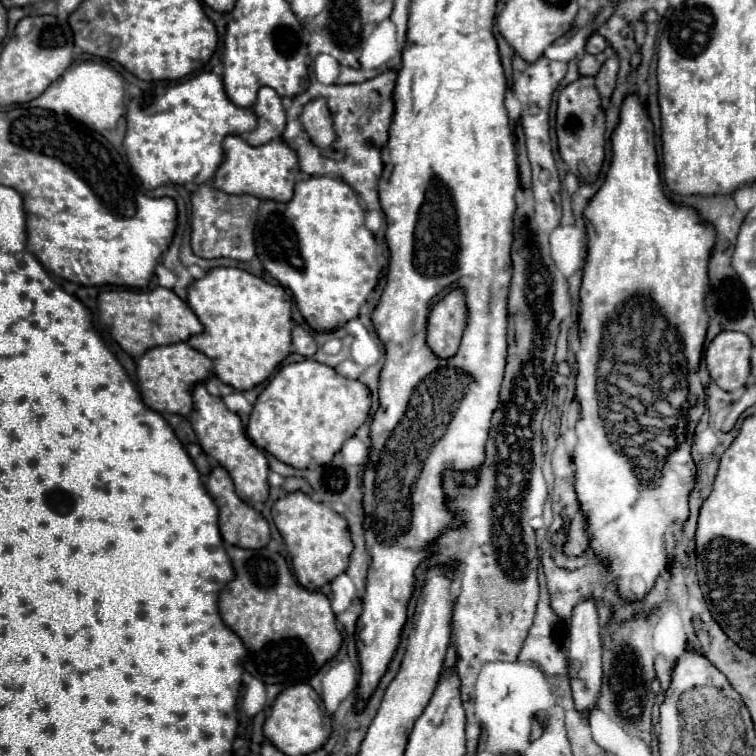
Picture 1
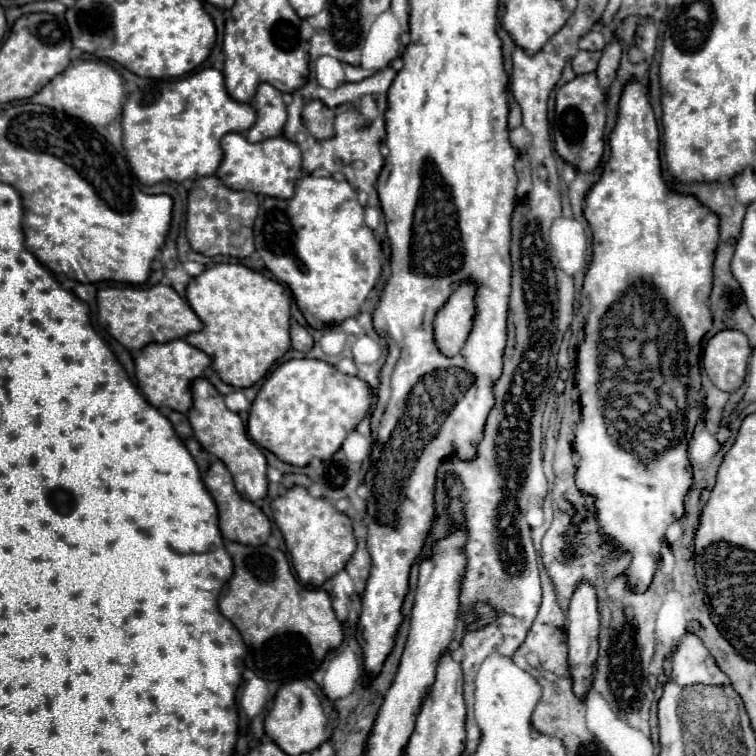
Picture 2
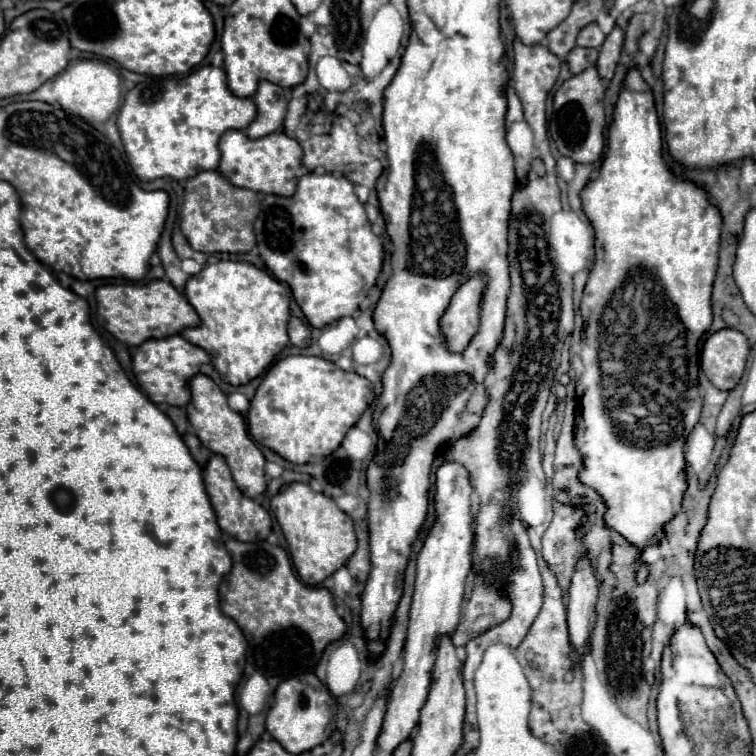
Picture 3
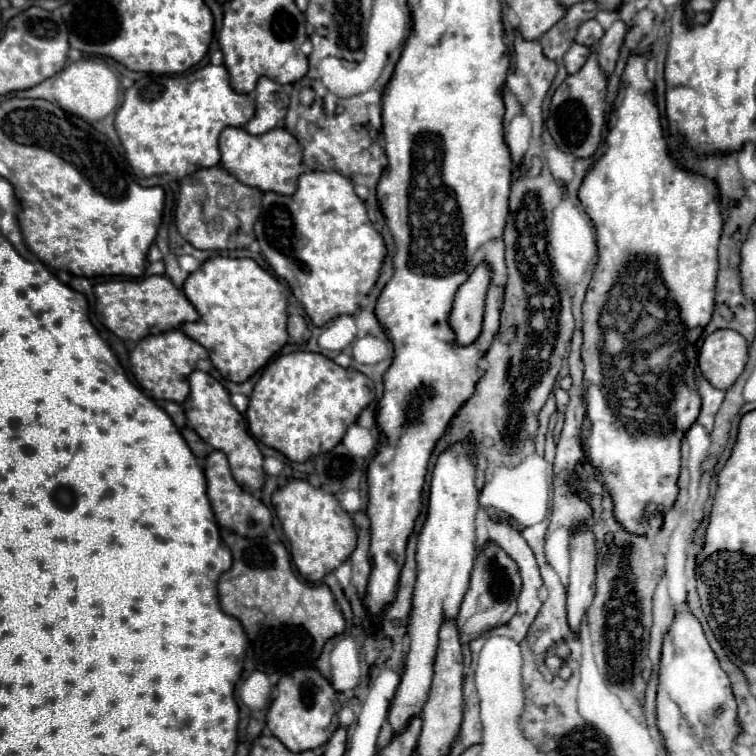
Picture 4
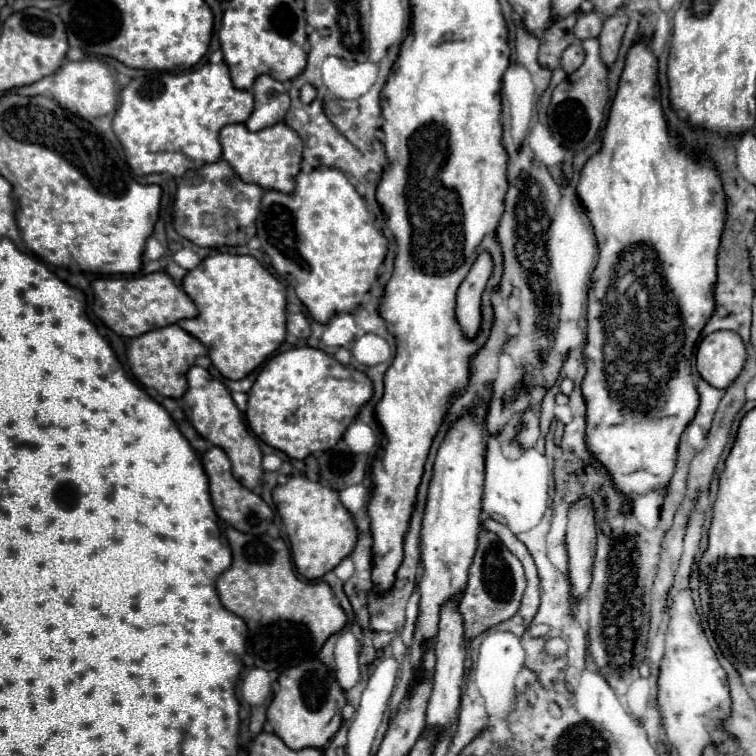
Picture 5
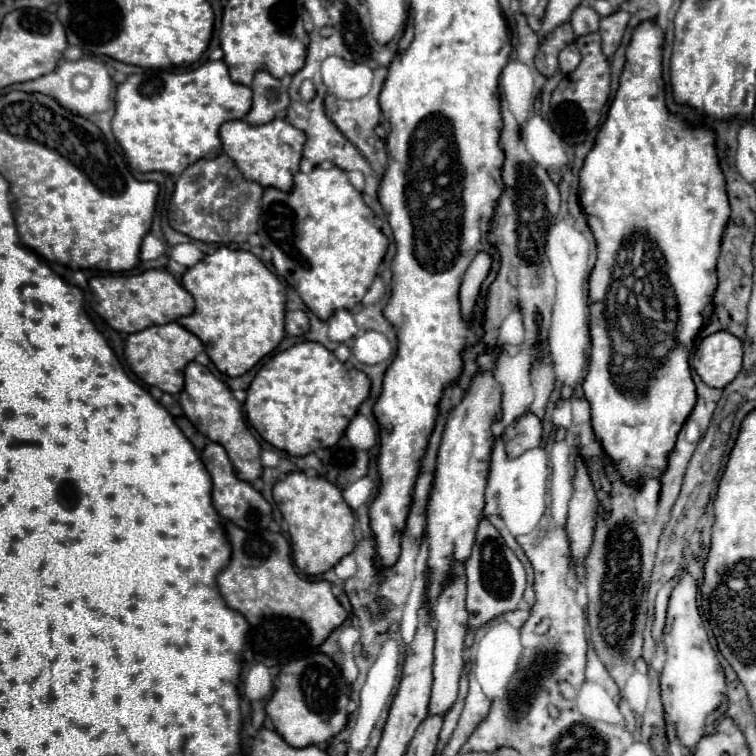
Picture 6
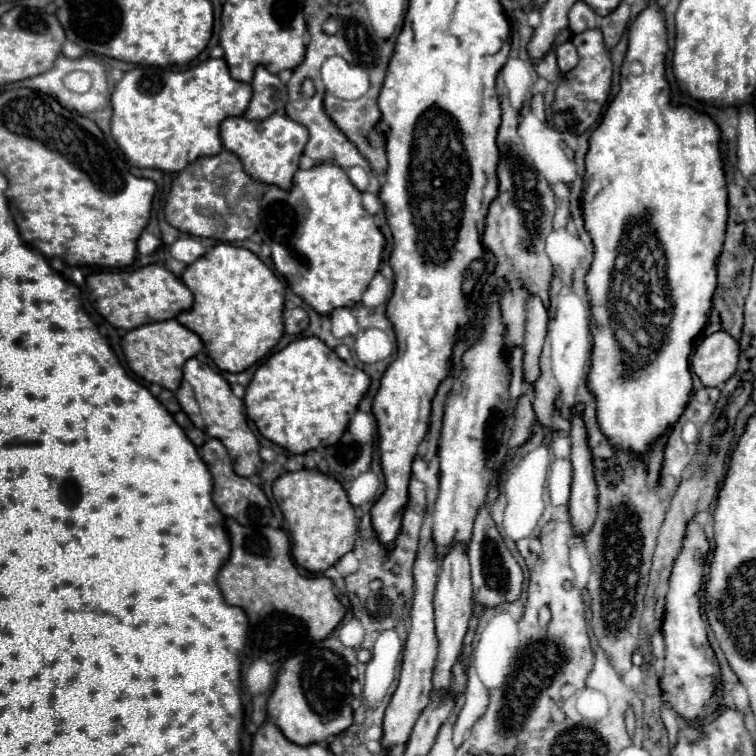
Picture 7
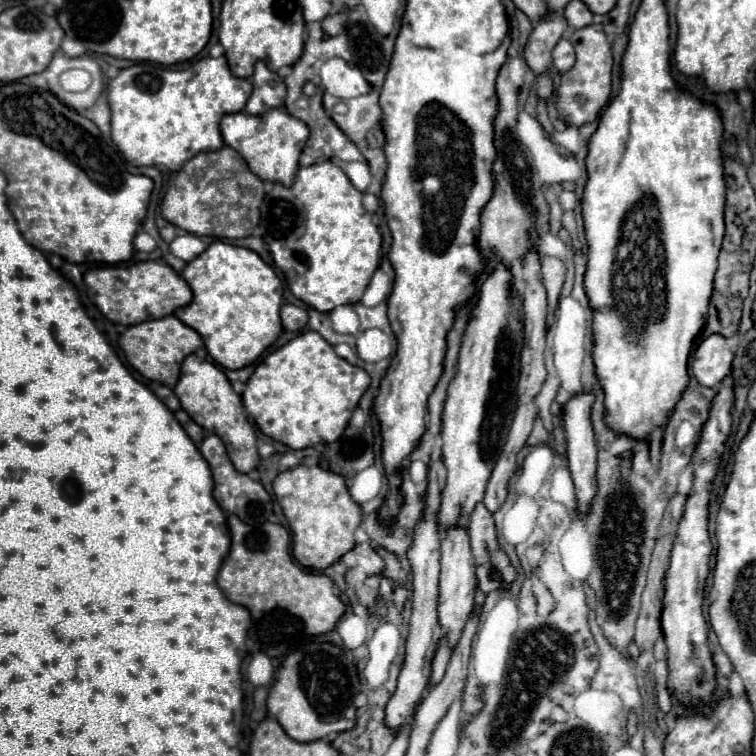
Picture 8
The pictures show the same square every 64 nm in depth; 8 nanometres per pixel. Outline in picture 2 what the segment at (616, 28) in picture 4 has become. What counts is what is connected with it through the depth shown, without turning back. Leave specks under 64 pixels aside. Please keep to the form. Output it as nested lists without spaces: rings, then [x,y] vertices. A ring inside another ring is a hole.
[[[612,36],[612,40],[606,44],[604,52],[602,52],[602,58],[600,58],[600,64],[598,64],[598,82],[602,88],[608,88],[616,76],[616,70],[618,70],[618,64],[620,64],[620,54],[622,54],[622,46],[620,46],[620,40],[616,40],[616,36]]]

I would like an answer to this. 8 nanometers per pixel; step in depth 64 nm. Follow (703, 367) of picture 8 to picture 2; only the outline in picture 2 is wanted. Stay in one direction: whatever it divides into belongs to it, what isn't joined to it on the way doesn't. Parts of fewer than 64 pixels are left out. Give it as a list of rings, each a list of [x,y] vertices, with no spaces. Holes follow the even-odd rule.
[[[720,330],[706,342],[702,364],[716,388],[736,392],[744,382],[748,356],[750,344],[740,330]]]

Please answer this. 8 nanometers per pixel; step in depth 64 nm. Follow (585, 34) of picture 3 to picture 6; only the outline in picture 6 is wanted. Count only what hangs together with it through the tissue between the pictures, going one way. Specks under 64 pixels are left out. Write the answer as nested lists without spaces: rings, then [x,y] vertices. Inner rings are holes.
[[[584,4],[576,6],[576,12],[572,12],[570,16],[570,24],[576,36],[598,32],[598,22],[600,22],[600,16],[590,6],[584,6]]]

